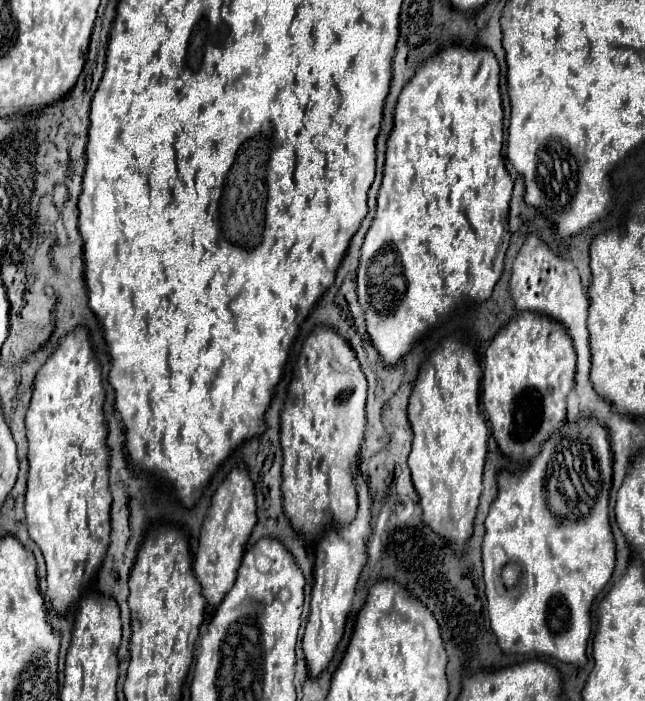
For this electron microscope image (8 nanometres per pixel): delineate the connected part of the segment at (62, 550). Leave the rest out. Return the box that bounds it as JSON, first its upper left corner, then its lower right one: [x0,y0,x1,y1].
[26,328,112,612]

